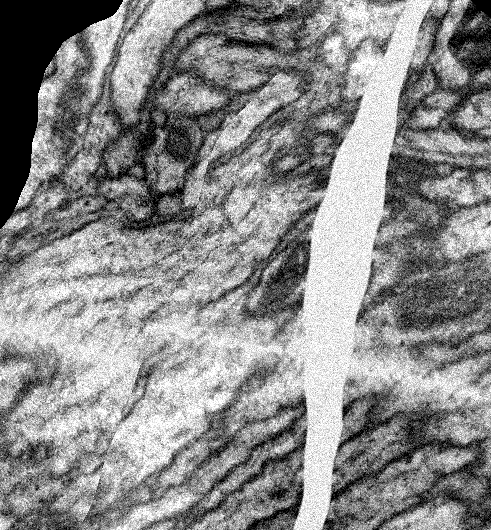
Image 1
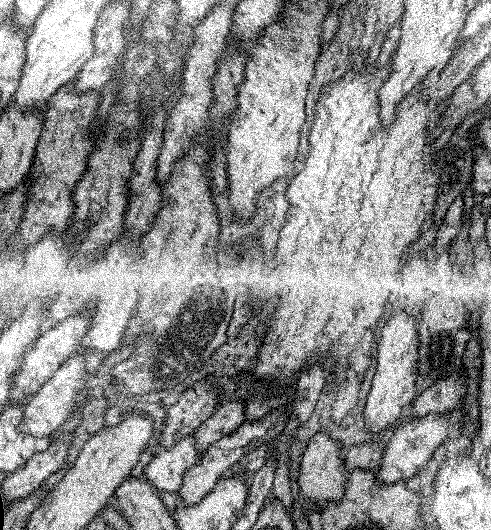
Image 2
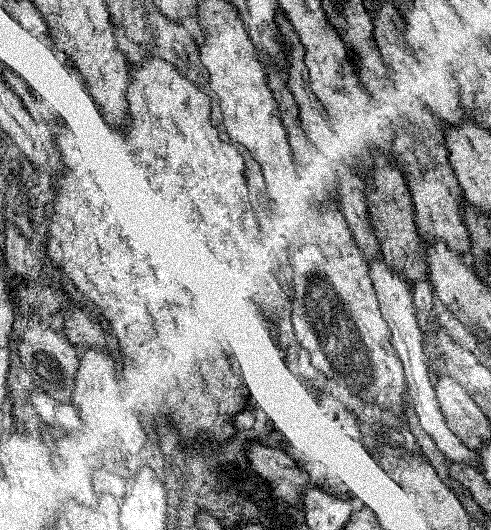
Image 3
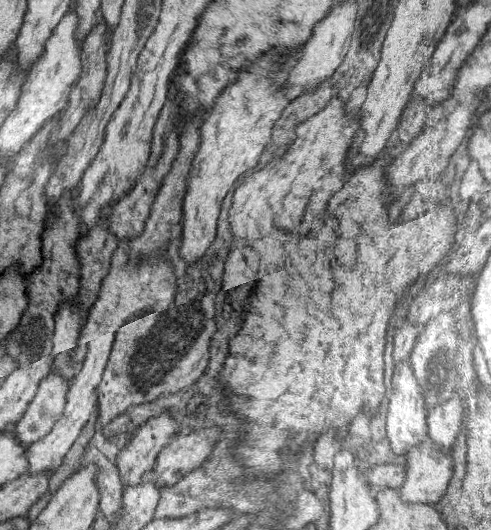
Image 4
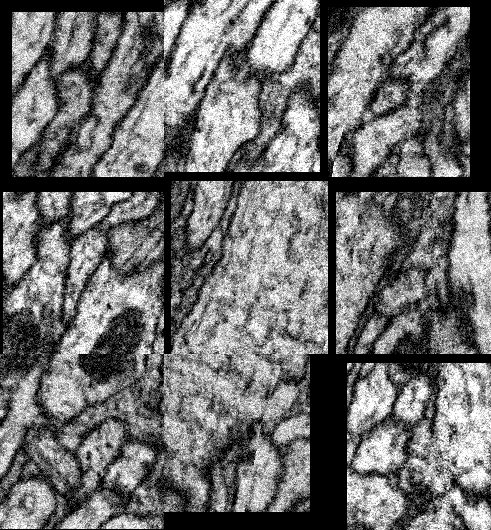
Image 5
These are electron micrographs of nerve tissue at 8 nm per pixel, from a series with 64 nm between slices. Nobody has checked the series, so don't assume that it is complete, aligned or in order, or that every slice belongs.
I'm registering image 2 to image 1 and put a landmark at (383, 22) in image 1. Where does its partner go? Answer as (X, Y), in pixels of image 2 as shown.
(342, 508)

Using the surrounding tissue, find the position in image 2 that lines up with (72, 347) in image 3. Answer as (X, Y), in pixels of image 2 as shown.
(414, 333)

